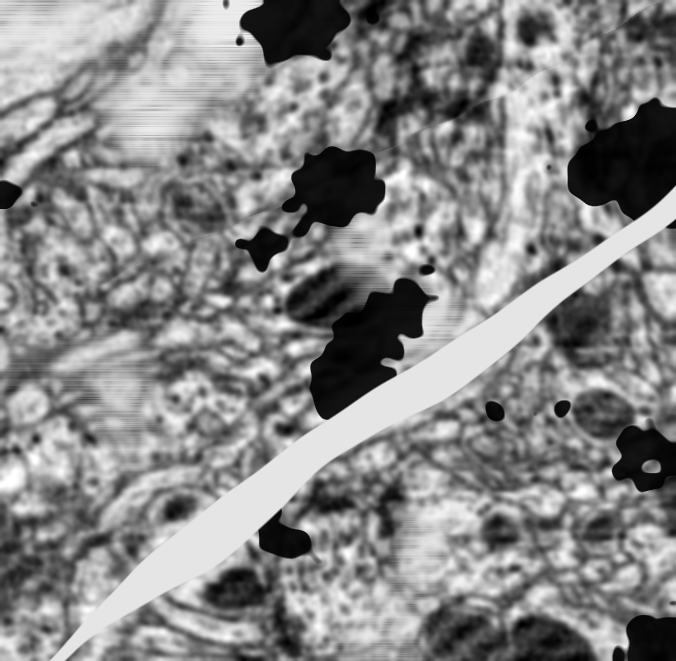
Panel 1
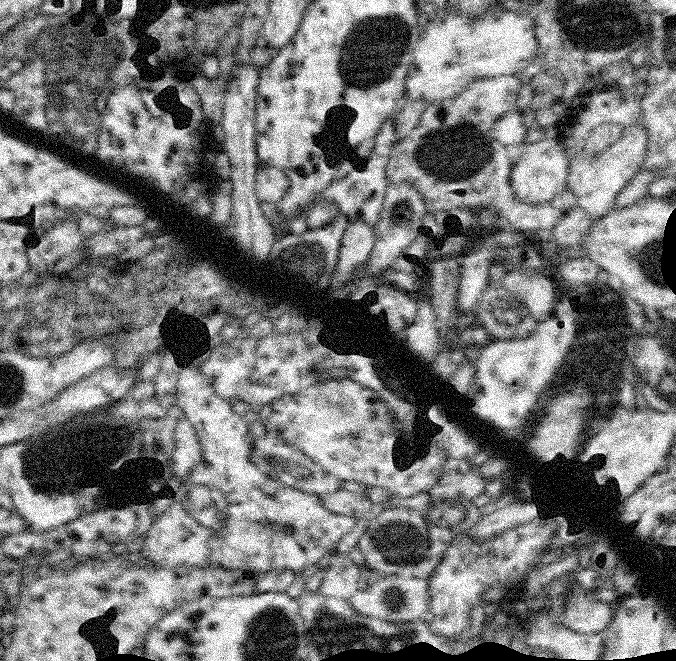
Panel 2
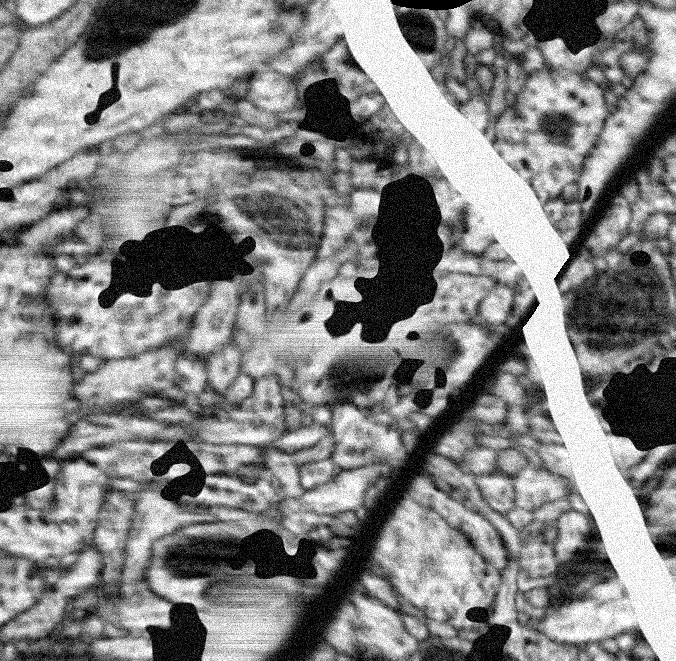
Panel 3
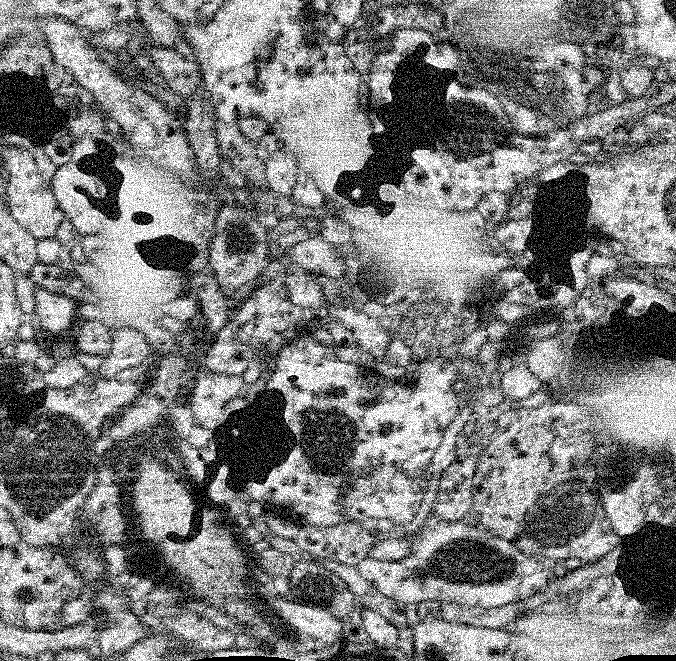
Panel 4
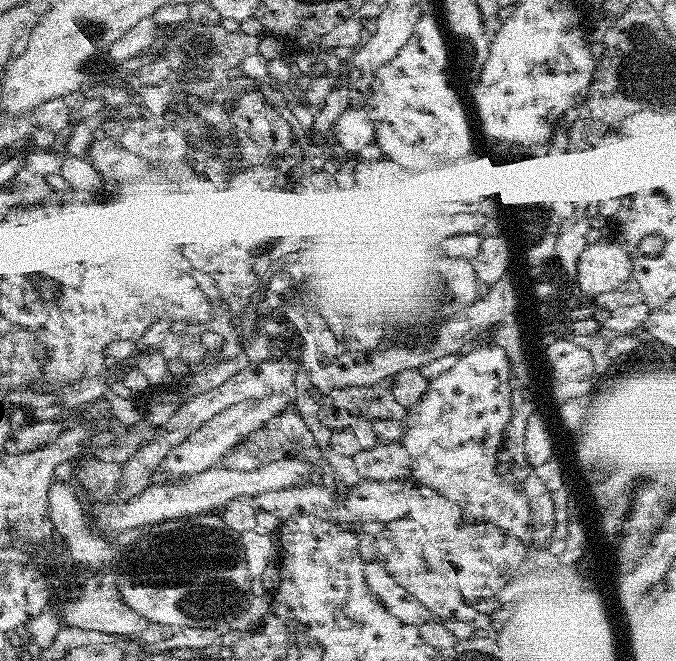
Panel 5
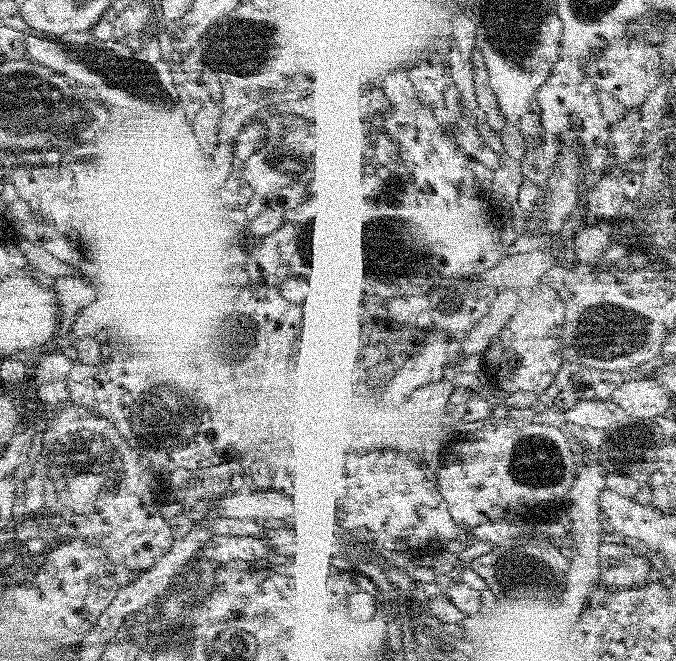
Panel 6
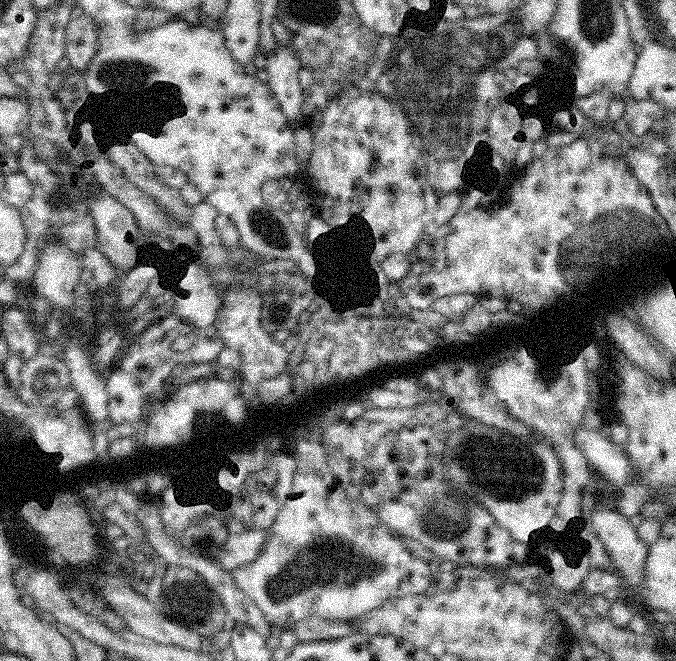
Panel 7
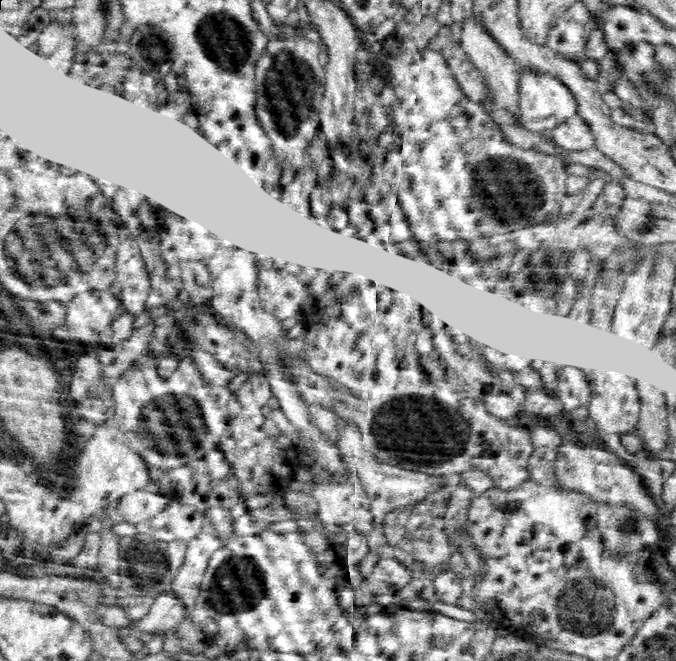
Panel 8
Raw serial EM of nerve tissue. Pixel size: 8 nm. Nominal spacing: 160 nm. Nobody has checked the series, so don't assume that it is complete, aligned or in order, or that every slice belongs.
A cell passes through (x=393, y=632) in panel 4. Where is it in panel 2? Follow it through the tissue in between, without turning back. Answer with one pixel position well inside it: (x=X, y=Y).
(x=342, y=580)

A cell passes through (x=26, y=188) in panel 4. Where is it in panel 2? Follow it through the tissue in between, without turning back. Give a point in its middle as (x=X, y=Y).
(x=610, y=96)

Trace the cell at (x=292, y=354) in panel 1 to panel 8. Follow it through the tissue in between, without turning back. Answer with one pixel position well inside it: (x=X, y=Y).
(x=388, y=487)

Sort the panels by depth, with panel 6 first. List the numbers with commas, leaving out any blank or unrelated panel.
6, 8, 1, 3, 5, 2, 7, 4

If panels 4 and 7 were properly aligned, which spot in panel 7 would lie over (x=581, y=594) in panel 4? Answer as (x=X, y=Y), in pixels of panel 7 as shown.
(x=466, y=605)

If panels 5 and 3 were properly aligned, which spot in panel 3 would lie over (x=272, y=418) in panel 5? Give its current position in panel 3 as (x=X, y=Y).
(x=293, y=456)

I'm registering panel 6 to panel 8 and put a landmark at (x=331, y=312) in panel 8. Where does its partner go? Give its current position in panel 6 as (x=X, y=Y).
(x=486, y=210)

